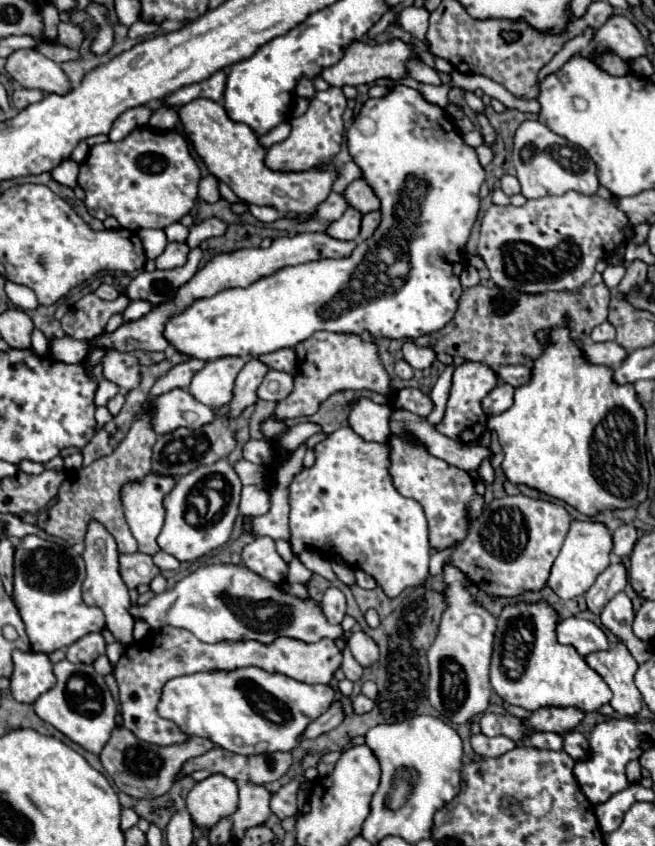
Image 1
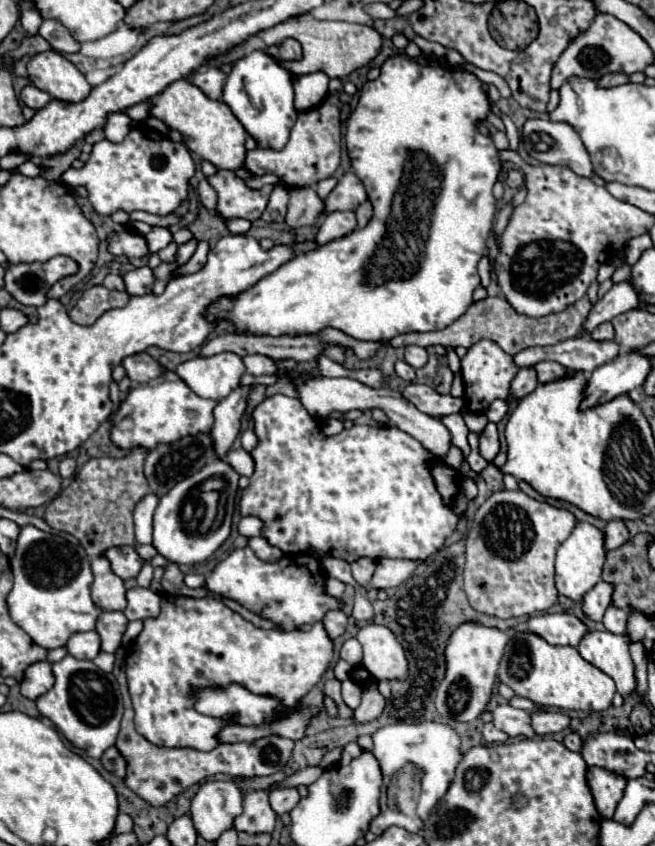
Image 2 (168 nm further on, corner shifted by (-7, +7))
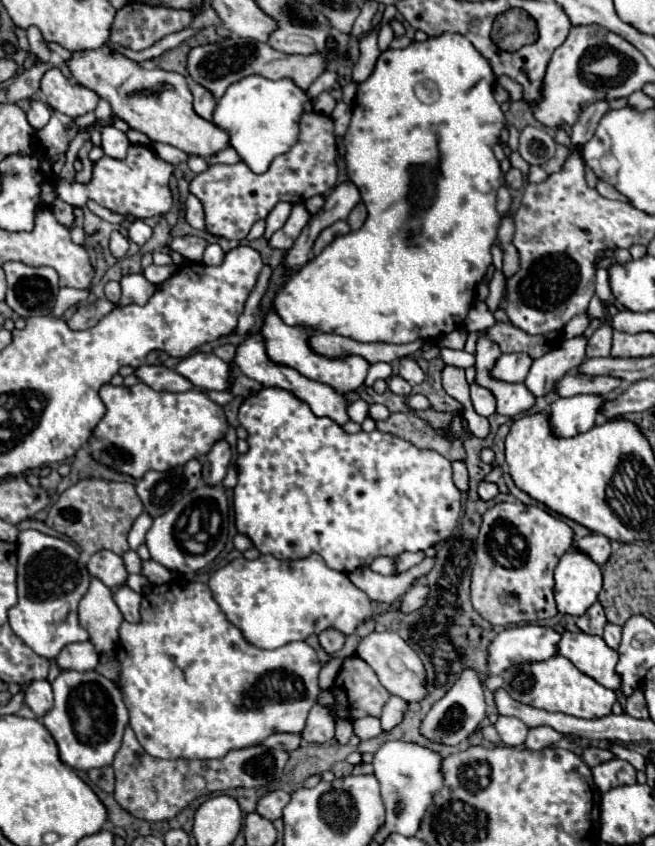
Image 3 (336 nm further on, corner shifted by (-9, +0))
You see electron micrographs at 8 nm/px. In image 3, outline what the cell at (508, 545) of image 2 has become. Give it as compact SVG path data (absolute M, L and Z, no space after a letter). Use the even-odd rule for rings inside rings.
M515 501L515 503L497 503L495 507L491 507L485 515L483 515L483 525L481 525L481 531L479 531L479 537L477 537L477 549L475 549L475 555L477 555L477 563L473 567L473 573L471 573L471 601L473 601L473 607L481 613L481 617L485 617L491 625L521 625L521 621L525 623L533 623L533 621L539 621L539 619L549 619L549 617L555 617L557 615L557 607L555 607L555 599L553 599L553 569L555 565L559 563L559 559L563 557L563 553L571 547L573 543L573 531L571 527L549 515L545 509L539 509L535 505L531 507L525 507L523 503Z

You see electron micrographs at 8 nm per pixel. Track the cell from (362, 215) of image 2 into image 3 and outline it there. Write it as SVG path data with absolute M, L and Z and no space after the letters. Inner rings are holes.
M357 203L357 205L353 207L353 211L349 213L349 217L347 217L347 223L349 223L349 227L355 231L355 229L359 229L359 227L365 223L365 217L367 217L365 205L363 205L363 203Z

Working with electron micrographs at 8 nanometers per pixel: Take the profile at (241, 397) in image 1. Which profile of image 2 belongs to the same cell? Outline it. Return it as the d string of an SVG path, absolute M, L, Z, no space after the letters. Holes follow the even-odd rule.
M237 386L227 398L219 400L215 406L215 424L211 428L211 436L215 438L215 450L219 458L223 458L241 428L241 416L247 408L247 398L253 386Z

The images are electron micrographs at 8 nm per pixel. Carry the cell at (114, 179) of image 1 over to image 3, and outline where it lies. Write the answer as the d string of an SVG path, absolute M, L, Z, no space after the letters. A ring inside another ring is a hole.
M131 145L129 153L123 161L103 157L93 165L93 179L87 185L79 185L75 181L57 179L55 189L57 197L75 205L85 207L87 199L95 199L99 205L119 213L119 215L133 215L137 219L159 217L167 213L173 205L171 191L169 191L169 177L173 173L173 165L159 159L149 147Z

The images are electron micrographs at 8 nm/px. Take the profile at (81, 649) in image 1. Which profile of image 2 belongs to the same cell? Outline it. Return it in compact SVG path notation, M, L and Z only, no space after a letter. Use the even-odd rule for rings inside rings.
M95 630L89 632L77 632L69 638L67 650L75 658L93 660L101 652L101 636Z

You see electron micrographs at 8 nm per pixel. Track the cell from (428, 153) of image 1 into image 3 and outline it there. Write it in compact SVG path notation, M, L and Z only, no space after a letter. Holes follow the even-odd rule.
M441 33L439 37L429 37L423 43L413 41L405 49L387 49L379 55L373 73L363 83L359 83L359 91L353 101L353 119L347 129L347 135L343 137L347 149L345 153L347 173L351 183L359 189L361 199L367 207L369 213L367 221L361 229L341 235L333 243L329 243L319 257L311 259L303 269L293 273L287 279L285 287L277 291L273 299L273 309L281 315L281 319L287 325L305 325L323 333L337 333L343 337L351 337L361 343L373 343L373 341L411 343L417 339L437 339L463 325L469 307L475 301L475 289L483 279L487 267L491 265L489 249L495 243L497 225L501 221L501 215L495 209L495 193L505 181L503 181L503 171L493 155L493 145L499 141L499 133L505 127L505 115L497 105L497 101L493 99L493 87L495 87L495 75L491 71L489 61L473 47L473 43L465 35L459 33Z

